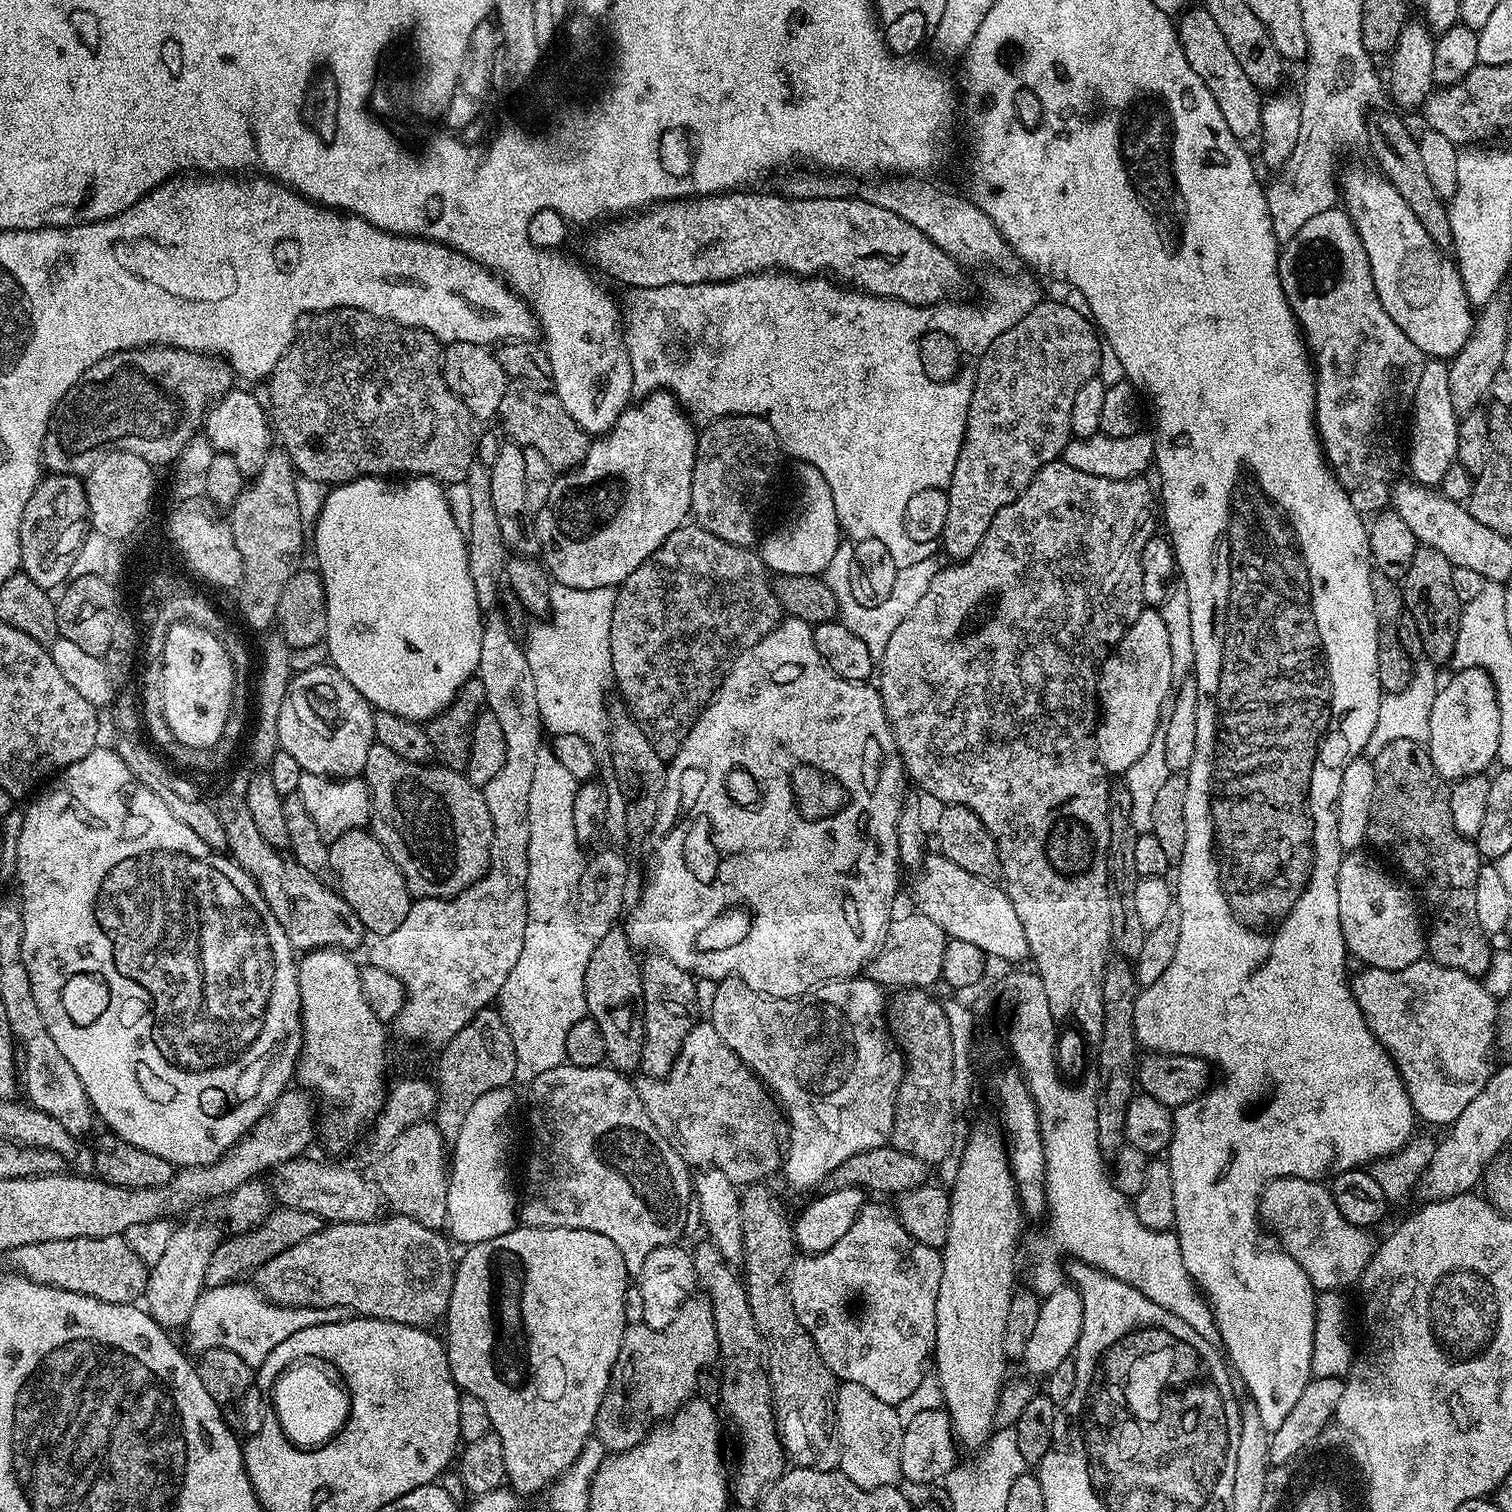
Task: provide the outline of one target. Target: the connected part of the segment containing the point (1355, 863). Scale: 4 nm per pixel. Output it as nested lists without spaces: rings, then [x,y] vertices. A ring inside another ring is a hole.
[[[1364,850],[1341,855],[1338,922],[1342,922],[1344,945],[1355,959],[1357,956],[1361,960],[1361,965],[1378,970],[1406,970],[1406,966],[1425,959],[1426,928],[1420,925],[1417,897],[1408,888],[1399,888],[1395,878]]]

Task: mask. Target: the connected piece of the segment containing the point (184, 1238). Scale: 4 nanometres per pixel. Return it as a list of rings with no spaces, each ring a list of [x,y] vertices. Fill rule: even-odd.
[[[188,1224],[185,1228],[177,1227],[173,1231],[162,1258],[158,1258],[158,1262],[151,1265],[148,1286],[142,1297],[148,1315],[153,1316],[161,1328],[183,1329],[187,1325],[194,1310],[194,1302],[198,1302],[200,1293],[206,1287],[204,1275],[207,1274],[208,1267],[213,1267],[216,1250],[221,1243],[220,1232],[212,1224]]]

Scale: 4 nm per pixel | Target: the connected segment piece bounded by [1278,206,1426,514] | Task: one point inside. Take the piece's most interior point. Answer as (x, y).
(1367, 371)

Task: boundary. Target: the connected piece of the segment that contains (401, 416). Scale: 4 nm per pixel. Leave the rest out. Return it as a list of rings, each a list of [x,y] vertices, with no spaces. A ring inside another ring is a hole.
[[[331,308],[325,312],[309,312],[301,319],[292,345],[286,354],[282,354],[271,376],[267,377],[270,424],[279,443],[280,440],[284,443],[281,444],[283,451],[292,459],[292,467],[297,473],[305,480],[317,480],[325,486],[344,484],[360,476],[392,478],[397,474],[407,474],[414,477],[425,476],[427,472],[440,472],[440,379],[443,377],[441,341],[425,328],[395,324],[392,320],[383,320],[370,312],[363,312],[361,308]]]

